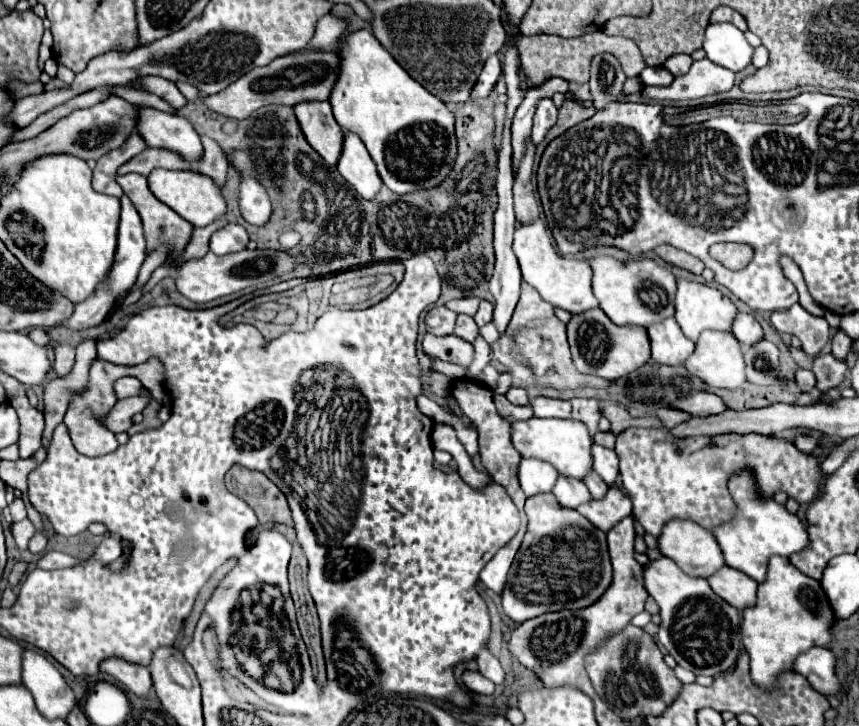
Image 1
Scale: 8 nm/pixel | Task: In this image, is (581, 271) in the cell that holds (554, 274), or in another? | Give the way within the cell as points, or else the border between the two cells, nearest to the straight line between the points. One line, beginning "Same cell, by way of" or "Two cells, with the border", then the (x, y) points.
Same cell, by way of (568, 274)

